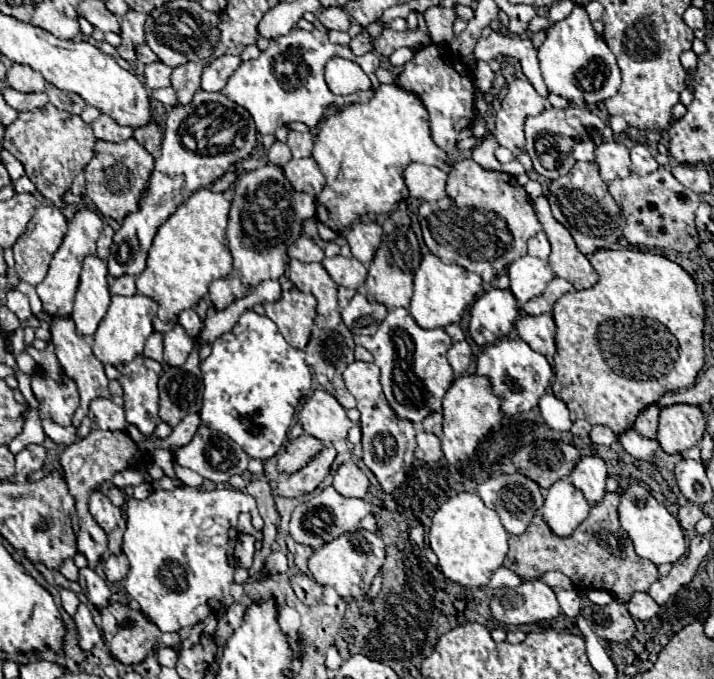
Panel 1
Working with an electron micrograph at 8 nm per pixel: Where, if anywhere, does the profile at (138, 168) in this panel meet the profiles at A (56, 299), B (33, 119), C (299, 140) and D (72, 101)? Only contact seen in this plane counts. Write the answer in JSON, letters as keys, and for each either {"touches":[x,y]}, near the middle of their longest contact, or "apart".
{"A":{"touches":[97,212]},"B":{"touches":[92,156]},"C":"apart","D":"apart"}

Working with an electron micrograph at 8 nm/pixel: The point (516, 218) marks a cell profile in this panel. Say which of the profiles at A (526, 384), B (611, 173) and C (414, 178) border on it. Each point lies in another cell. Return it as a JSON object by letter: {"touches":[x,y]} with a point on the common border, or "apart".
{"A":"apart","B":"apart","C":{"touches":[445,188]}}

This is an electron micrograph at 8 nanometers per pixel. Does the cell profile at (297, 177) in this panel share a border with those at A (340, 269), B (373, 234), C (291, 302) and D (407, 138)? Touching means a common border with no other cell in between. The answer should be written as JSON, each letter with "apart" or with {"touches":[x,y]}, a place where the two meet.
{"A":"apart","B":"apart","C":"apart","D":{"touches":[322,174]}}

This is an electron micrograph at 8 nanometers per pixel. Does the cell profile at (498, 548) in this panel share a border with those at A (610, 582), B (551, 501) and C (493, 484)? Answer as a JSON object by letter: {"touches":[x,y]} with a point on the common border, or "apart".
{"A":{"touches":[506,551]},"B":"apart","C":{"touches":[494,510]}}

